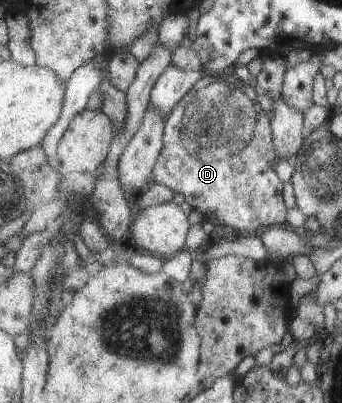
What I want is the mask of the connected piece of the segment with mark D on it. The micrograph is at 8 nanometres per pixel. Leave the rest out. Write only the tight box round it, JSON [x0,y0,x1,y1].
[150,72,289,236]

